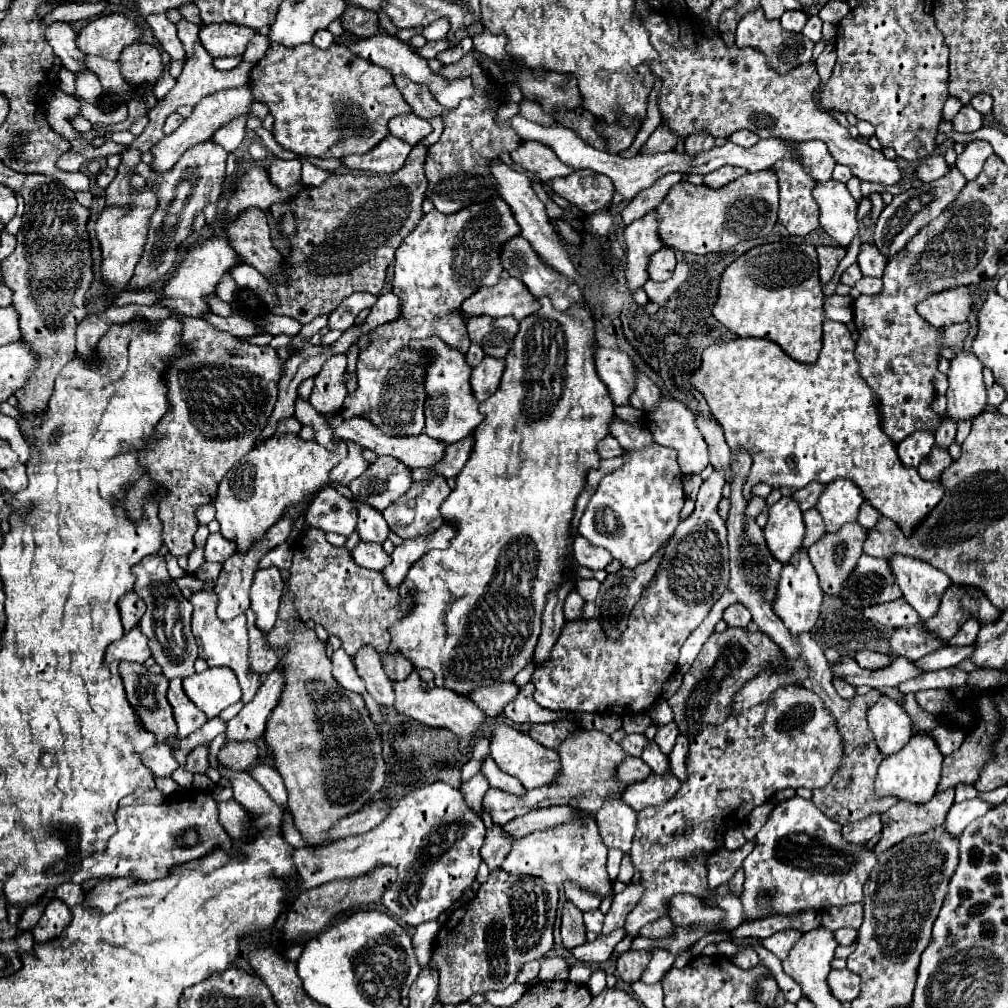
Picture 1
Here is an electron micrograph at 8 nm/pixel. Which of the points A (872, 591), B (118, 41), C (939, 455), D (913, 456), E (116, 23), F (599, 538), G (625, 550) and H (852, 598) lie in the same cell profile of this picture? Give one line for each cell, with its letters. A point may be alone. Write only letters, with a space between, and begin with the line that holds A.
A H
B E
C
D
F G

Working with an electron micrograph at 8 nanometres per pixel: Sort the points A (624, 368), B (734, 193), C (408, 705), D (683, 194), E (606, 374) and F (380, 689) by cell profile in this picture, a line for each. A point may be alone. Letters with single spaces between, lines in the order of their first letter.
A E
B D
C
F

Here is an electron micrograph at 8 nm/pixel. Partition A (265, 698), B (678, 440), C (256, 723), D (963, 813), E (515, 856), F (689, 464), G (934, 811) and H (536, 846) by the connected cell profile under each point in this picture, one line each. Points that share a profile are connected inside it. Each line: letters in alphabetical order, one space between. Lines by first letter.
A C
B F
D
E H
G

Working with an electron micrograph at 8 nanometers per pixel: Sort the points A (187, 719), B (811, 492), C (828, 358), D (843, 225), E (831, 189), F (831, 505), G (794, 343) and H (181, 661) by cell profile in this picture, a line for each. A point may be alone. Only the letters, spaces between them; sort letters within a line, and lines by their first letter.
A
B
C
D E
F
G
H

